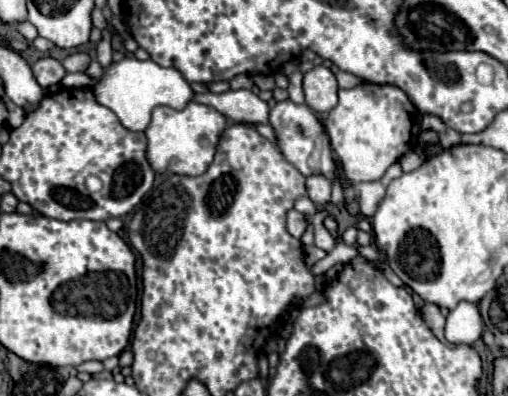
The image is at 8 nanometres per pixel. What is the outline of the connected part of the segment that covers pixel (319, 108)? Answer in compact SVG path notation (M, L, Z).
M317 65L303 77L307 105L317 113L327 113L337 105L337 79L325 65Z

